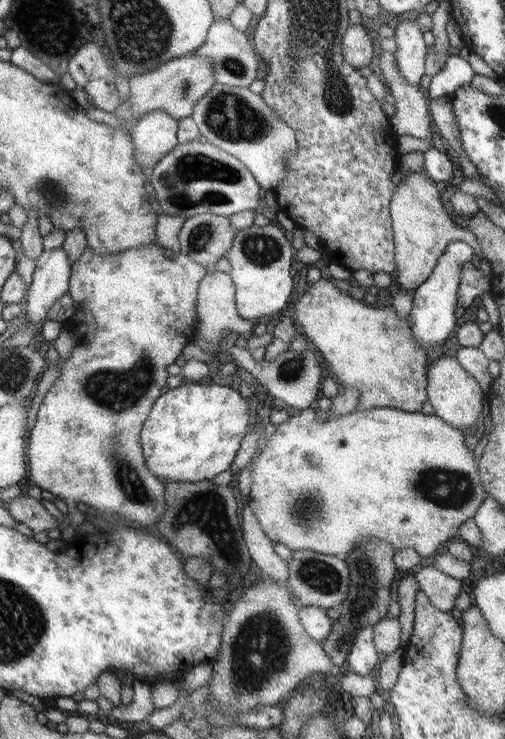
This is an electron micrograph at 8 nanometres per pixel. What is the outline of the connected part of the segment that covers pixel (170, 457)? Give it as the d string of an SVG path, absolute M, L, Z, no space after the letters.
M230 382L211 386L188 383L179 388L170 389L169 392L164 392L158 397L140 433L145 465L163 482L190 483L213 480L220 472L229 470L247 435L248 424L250 424L248 401L244 399L243 393L239 393Z

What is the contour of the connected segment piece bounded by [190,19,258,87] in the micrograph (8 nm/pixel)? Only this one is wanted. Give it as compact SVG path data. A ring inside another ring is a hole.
M218 19L210 27L205 43L190 54L211 58L213 73L218 83L228 86L249 87L258 76L258 54L248 37L245 32L234 27L229 19Z

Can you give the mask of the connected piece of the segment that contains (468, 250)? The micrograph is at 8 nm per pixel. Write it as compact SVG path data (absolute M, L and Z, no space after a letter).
M452 241L444 249L438 259L432 274L418 285L415 290L411 311L412 334L414 342L426 350L426 354L435 357L439 354L442 342L446 342L450 333L456 329L456 307L458 302L458 289L461 281L463 266L474 258L474 249L464 241Z

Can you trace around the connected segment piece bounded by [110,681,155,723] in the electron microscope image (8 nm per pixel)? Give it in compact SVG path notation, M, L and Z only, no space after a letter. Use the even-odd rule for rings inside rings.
M135 681L133 687L135 695L132 702L125 705L120 704L113 708L110 710L110 716L117 718L117 720L134 723L146 720L154 712L155 706L152 700L151 687L140 681Z

